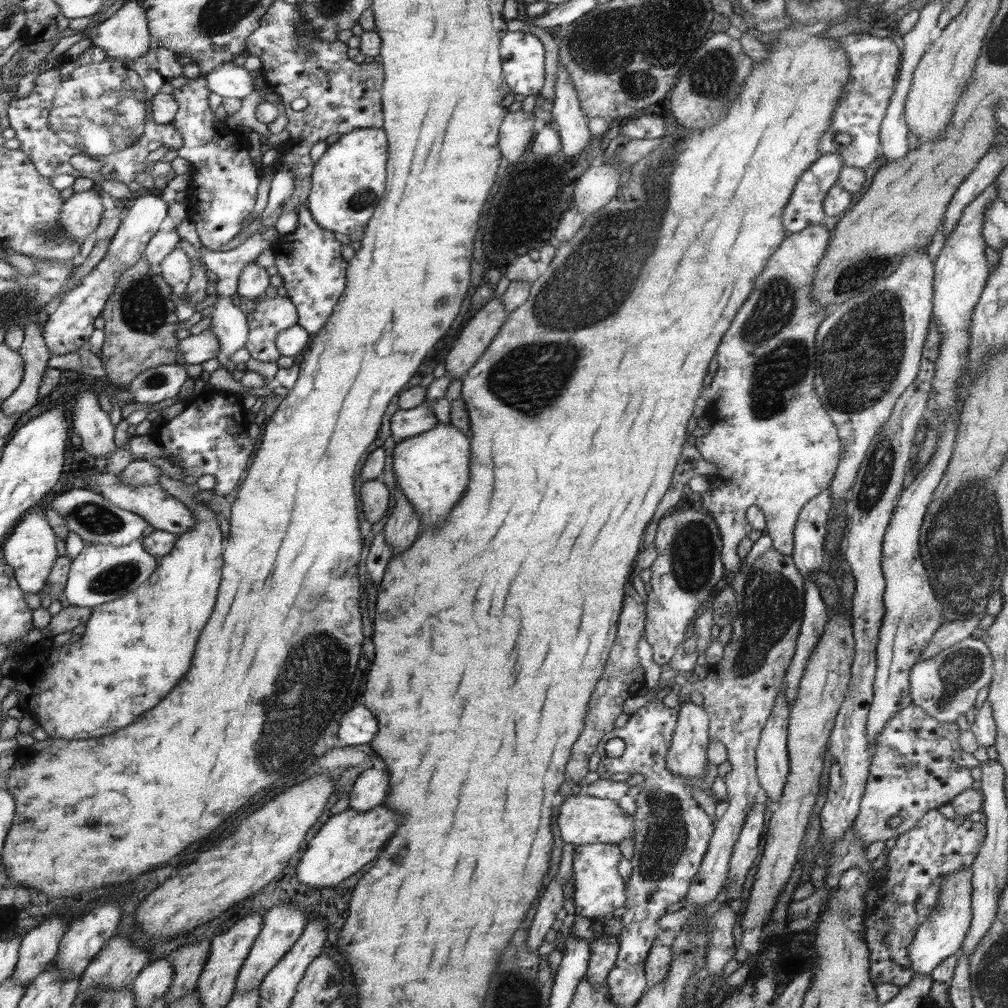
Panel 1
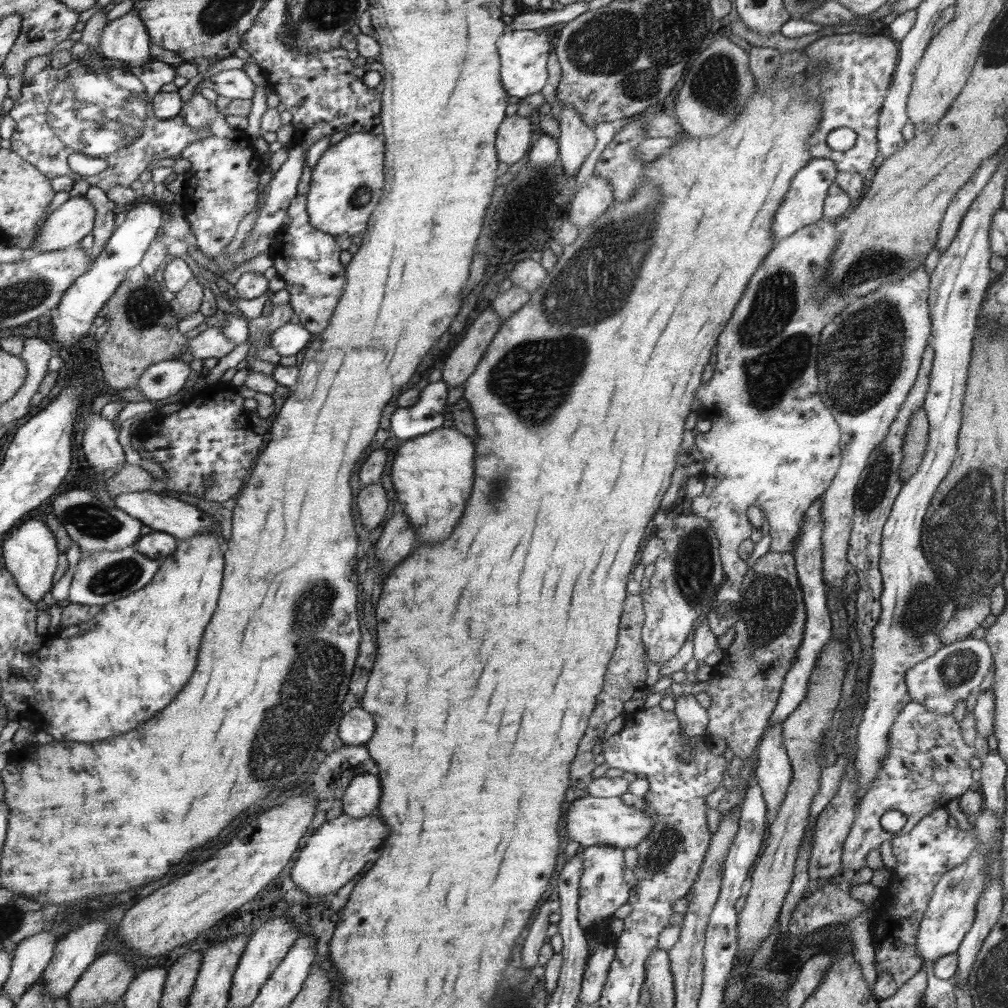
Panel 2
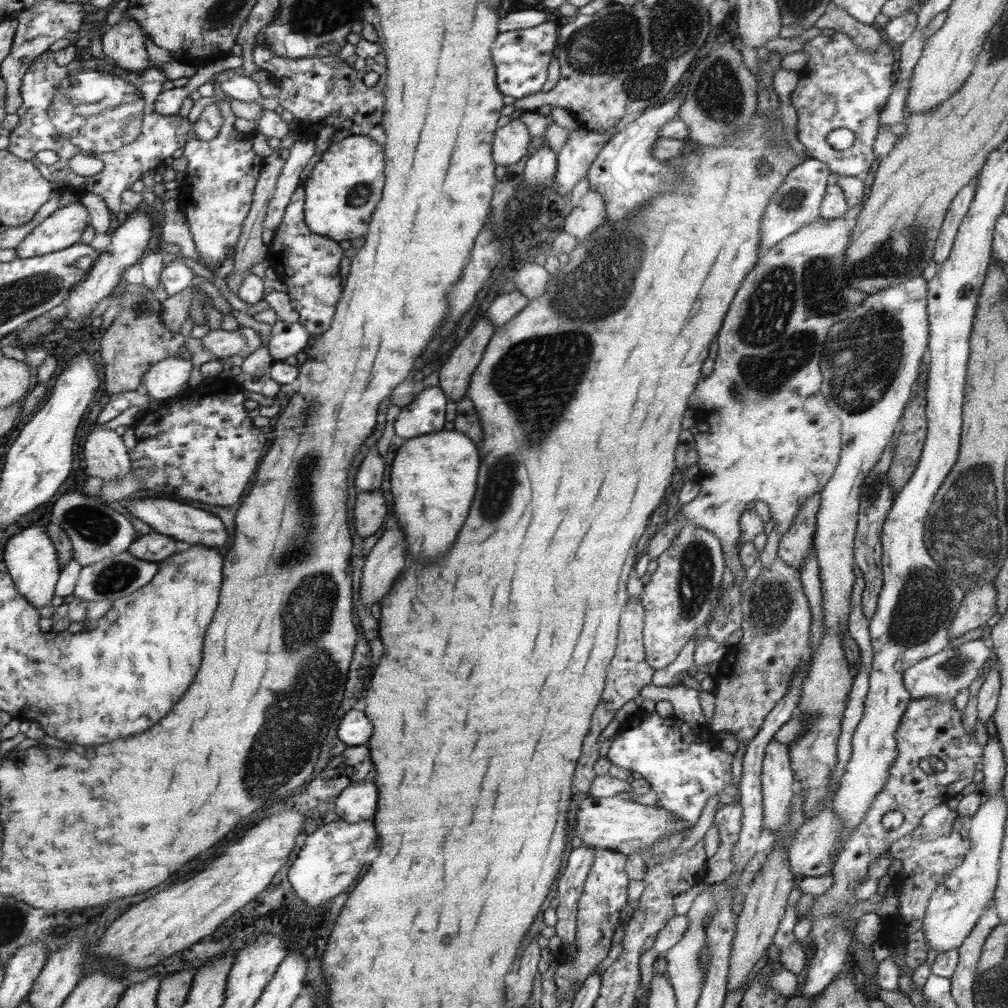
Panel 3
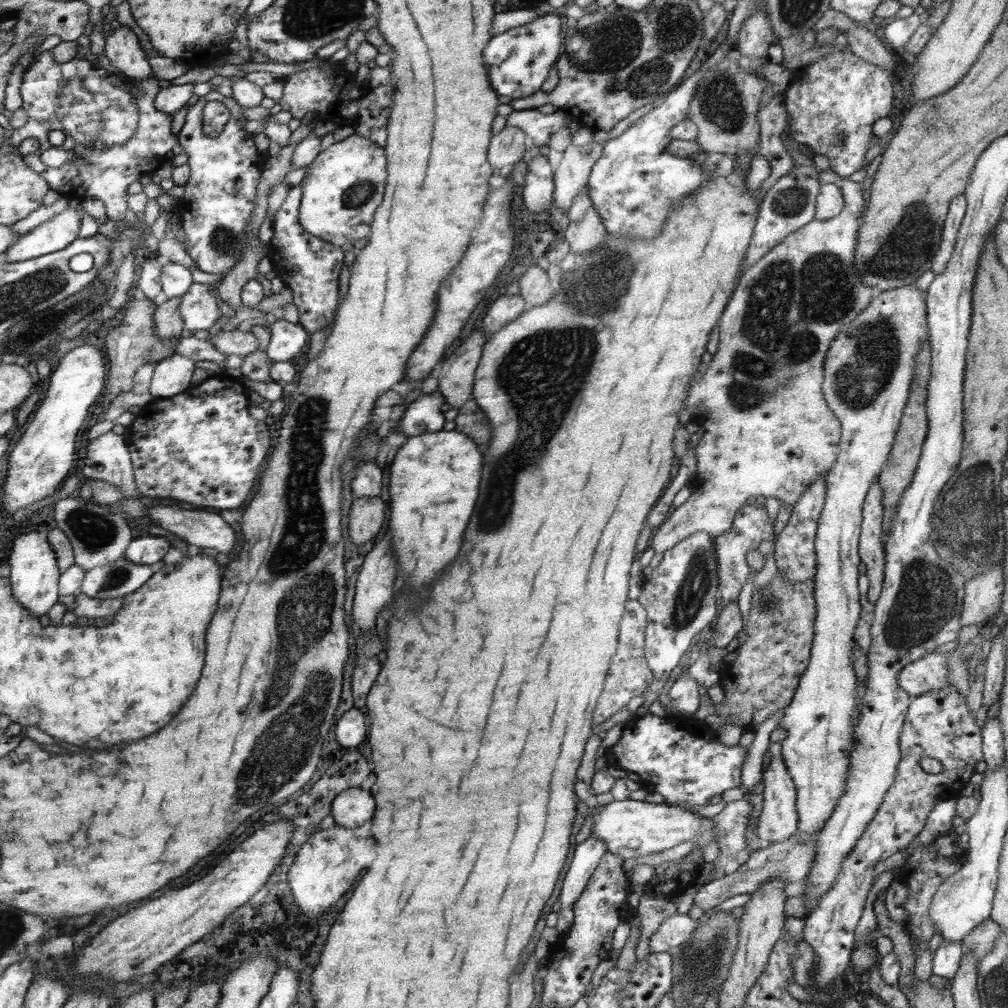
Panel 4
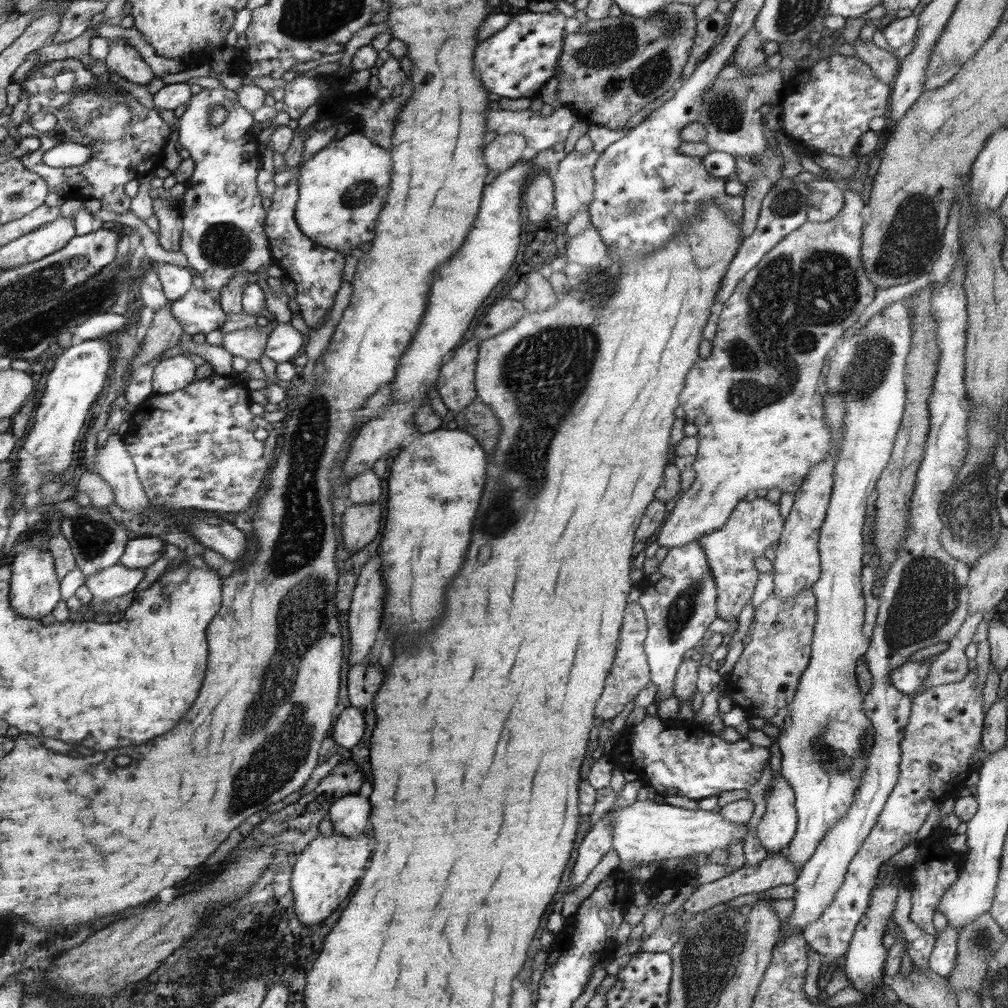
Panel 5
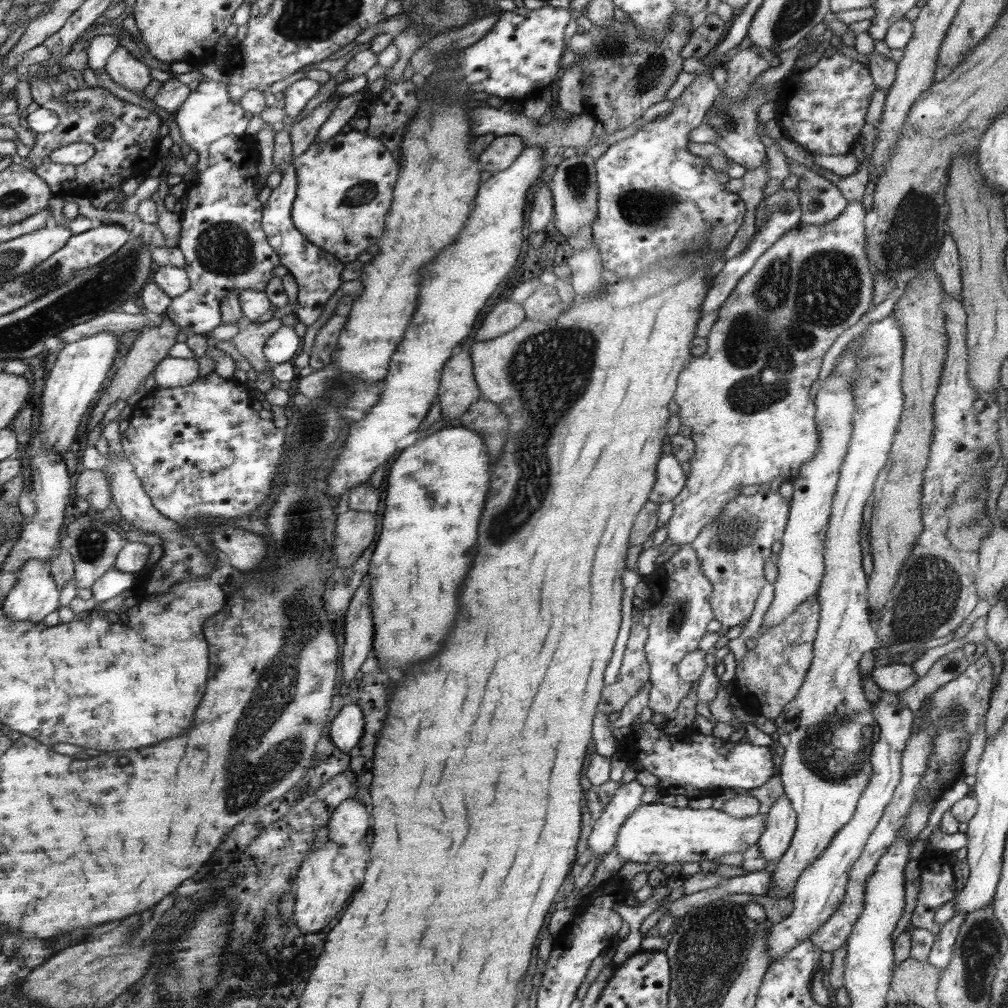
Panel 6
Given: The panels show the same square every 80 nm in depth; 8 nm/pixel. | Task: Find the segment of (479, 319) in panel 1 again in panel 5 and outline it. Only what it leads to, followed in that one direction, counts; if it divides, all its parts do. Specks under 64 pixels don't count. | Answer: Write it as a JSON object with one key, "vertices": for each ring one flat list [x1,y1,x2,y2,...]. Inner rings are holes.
{"vertices":[[474,338,468,340,442,365,438,392,449,412,457,414,477,400,476,367,480,344]]}

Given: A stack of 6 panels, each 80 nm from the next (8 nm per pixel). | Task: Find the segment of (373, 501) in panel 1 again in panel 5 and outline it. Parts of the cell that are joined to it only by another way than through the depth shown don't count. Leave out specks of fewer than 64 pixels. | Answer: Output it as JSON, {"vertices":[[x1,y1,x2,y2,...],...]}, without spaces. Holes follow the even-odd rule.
{"vertices":[[379,503,348,504,342,514,342,544,348,552,358,552,378,536,382,526,382,507]]}

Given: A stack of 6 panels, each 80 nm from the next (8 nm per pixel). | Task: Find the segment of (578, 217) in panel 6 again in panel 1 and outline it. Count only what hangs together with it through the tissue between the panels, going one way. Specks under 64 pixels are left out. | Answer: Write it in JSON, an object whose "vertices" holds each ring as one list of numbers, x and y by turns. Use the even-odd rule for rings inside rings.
{"vertices":[[559,61,558,81,550,118,557,124,561,140,560,152,566,158,576,158,594,142,587,117,581,109,578,90,569,81,568,71]]}

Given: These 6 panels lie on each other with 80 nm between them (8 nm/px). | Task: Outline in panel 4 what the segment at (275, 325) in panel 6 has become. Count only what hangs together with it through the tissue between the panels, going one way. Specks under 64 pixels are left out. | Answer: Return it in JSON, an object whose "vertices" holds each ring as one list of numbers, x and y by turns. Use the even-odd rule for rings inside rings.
{"vertices":[[225,328,218,335,212,337,210,344,222,354,246,357,256,351,260,344,258,338,251,332]]}

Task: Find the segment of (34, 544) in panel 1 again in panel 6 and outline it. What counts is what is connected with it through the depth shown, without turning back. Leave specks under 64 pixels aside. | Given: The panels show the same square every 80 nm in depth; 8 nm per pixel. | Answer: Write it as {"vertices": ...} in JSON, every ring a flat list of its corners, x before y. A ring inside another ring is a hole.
{"vertices":[[31,559,21,569,13,590,4,597,4,611,8,619,14,622,42,622,50,612,58,610,58,598,60,598,60,590,50,574,49,561]]}

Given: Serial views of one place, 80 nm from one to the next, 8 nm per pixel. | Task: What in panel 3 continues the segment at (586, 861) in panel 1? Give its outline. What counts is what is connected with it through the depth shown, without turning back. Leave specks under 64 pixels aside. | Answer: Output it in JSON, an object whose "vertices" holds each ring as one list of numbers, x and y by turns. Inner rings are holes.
{"vertices":[[595,848,594,861,590,873,584,882,582,896,577,906,576,952,573,959,562,960,556,968,554,984,556,984,556,998,565,1000,567,996,574,996,586,977,595,971,595,966,602,962,612,945,612,939,620,924,620,911,627,905,628,876,625,872,627,857,622,852,614,852,606,848]]}

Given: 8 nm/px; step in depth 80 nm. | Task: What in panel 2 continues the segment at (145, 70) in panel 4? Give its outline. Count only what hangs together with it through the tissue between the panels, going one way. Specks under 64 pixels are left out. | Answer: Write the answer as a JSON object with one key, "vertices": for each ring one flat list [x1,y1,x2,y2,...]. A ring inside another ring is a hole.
{"vertices":[[135,10,118,17,102,31,99,47,101,56,127,62,128,66,138,67,149,62,152,37,145,27,145,21]]}

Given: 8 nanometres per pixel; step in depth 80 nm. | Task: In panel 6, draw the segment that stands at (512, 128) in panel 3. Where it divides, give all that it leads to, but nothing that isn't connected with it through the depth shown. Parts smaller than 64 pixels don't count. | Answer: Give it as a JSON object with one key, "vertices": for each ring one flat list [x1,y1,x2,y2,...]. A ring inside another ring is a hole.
{"vertices":[[495,136,479,156,480,167,486,172,505,171,525,148,525,141,520,136]]}

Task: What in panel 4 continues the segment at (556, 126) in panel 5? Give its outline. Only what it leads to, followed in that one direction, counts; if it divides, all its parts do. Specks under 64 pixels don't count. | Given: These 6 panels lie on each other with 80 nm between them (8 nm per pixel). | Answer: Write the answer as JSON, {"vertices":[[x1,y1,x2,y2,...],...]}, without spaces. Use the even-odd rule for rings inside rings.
{"vertices":[[538,109,512,111,506,116,506,127,518,127,532,139,533,146,546,150,550,136,567,127,568,119,569,115,562,110,552,114,542,114]]}

